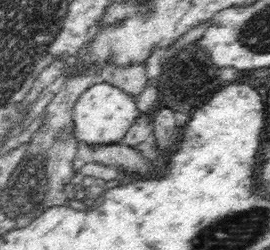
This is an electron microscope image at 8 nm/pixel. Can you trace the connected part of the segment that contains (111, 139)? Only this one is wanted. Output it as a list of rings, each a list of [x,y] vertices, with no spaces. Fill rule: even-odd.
[[[95,83],[84,91],[75,102],[73,110],[73,135],[76,141],[81,141],[90,147],[93,145],[109,145],[120,143],[124,135],[135,123],[140,111],[137,109],[137,100],[118,87],[108,83]]]

